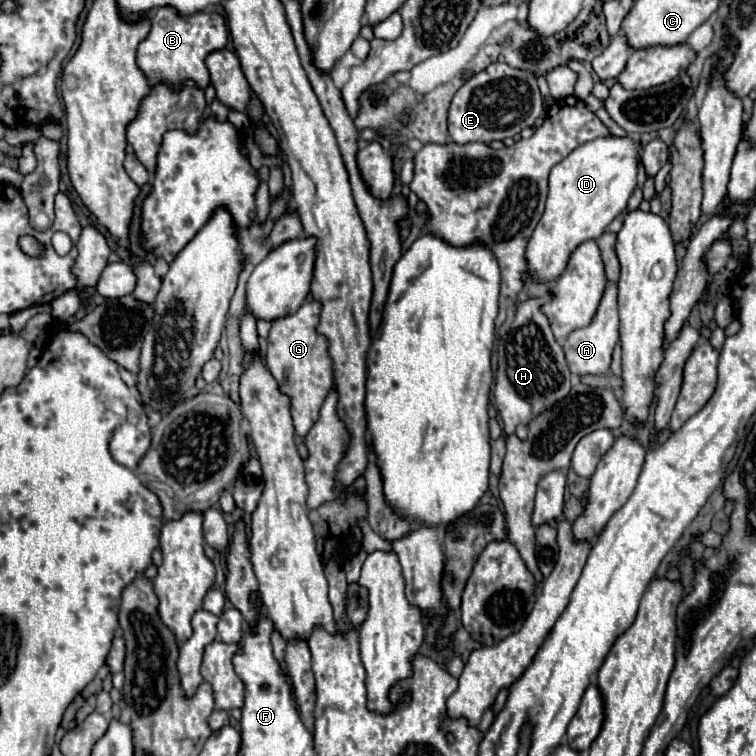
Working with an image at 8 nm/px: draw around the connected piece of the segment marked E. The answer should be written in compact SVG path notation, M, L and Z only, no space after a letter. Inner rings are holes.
M494 62L486 70L474 74L456 92L450 104L448 130L456 144L492 142L518 136L524 128L532 128L538 118L546 118L546 108L536 84L536 78L526 76L518 68L504 62Z

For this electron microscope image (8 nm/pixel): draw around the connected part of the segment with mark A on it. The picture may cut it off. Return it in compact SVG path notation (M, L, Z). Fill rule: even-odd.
M608 282L592 322L588 326L578 328L578 330L568 334L568 338L564 342L564 354L566 354L566 362L568 362L572 374L596 374L596 376L600 376L600 374L606 374L610 370L612 350L618 342L618 306L616 306L616 298L618 298L618 284Z

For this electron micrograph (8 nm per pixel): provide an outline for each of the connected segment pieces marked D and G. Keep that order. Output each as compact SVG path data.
M604 136L578 146L552 168L546 210L526 248L528 268L538 280L556 280L556 276L564 272L568 258L578 248L578 244L596 240L626 208L628 198L636 188L638 166L642 162L640 152L642 144L636 138Z
M304 302L296 314L284 316L272 322L266 350L266 366L276 378L282 394L290 398L290 412L294 418L294 430L300 438L304 438L314 422L318 420L318 412L328 392L332 390L332 360L326 352L326 338L316 332L316 324L320 318L318 302Z

